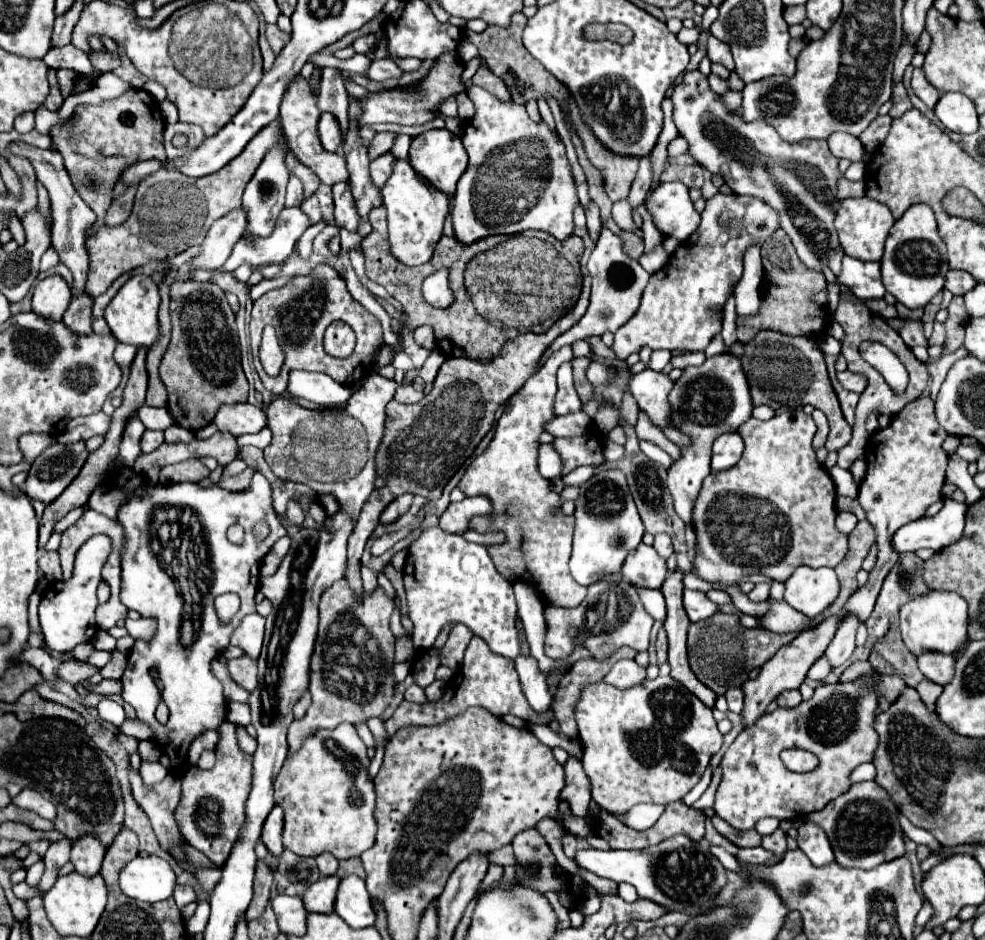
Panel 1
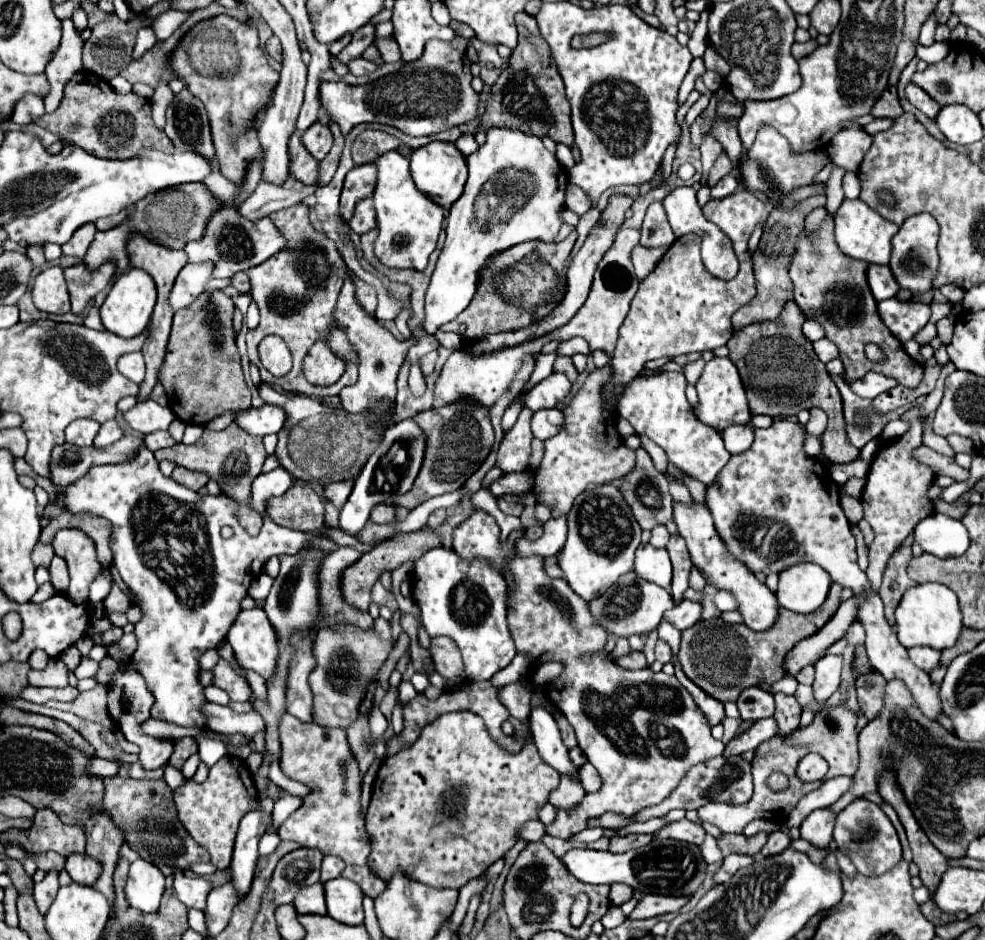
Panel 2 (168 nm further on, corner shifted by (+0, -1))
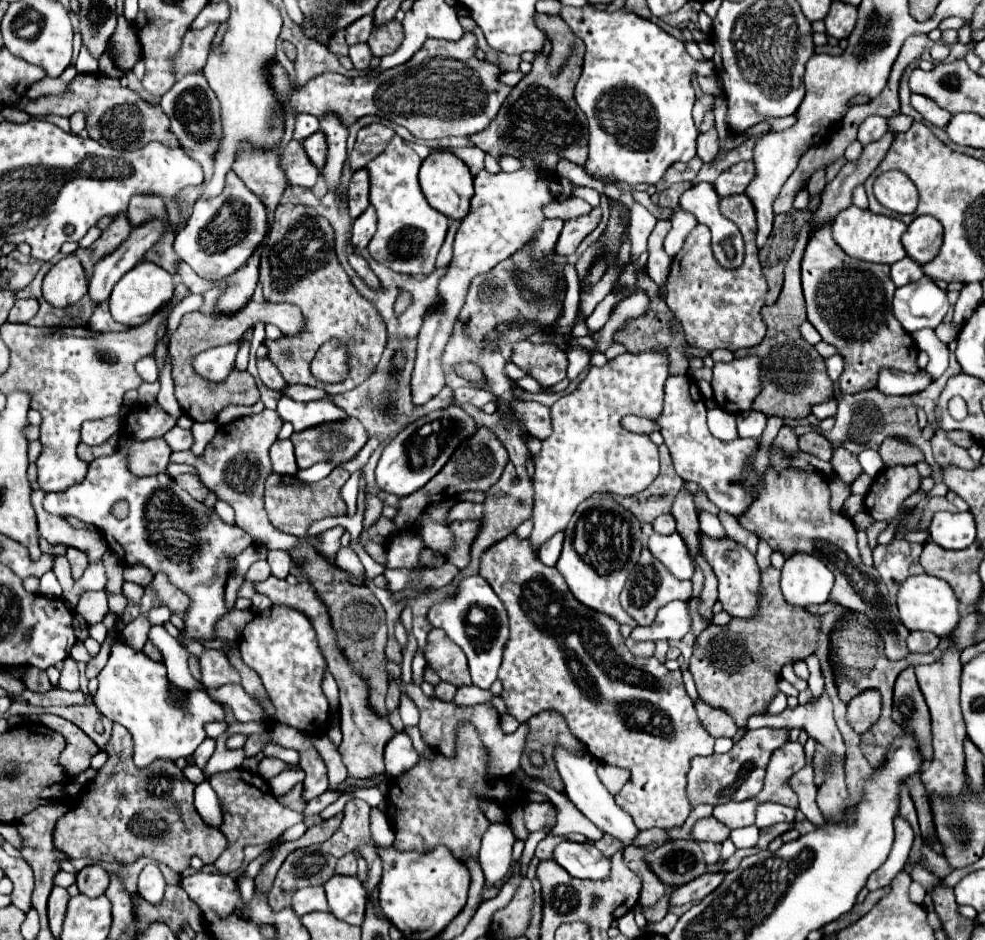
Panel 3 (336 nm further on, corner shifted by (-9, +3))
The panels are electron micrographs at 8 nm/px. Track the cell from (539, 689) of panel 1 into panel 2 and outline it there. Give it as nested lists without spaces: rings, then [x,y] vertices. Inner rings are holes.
[[[532,707],[530,713],[530,729],[534,743],[538,747],[540,757],[552,765],[558,773],[570,773],[578,777],[578,769],[572,765],[568,757],[568,749],[564,747],[558,731],[558,723],[554,721],[554,715],[546,707]]]

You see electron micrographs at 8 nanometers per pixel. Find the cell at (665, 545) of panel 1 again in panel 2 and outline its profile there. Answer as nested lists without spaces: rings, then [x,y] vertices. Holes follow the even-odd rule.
[[[658,525],[658,527],[652,529],[652,539],[650,539],[650,543],[652,543],[654,547],[666,547],[666,545],[668,545],[668,539],[670,539],[670,533],[668,533],[668,529],[666,529],[664,525]]]

